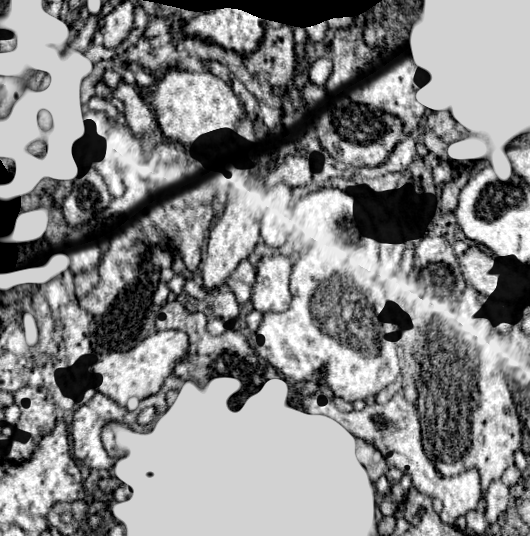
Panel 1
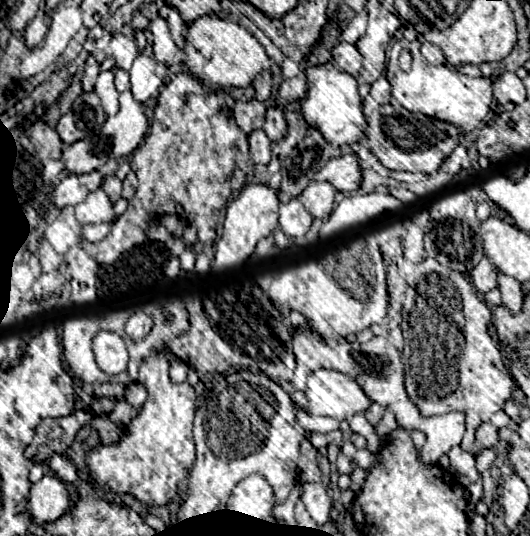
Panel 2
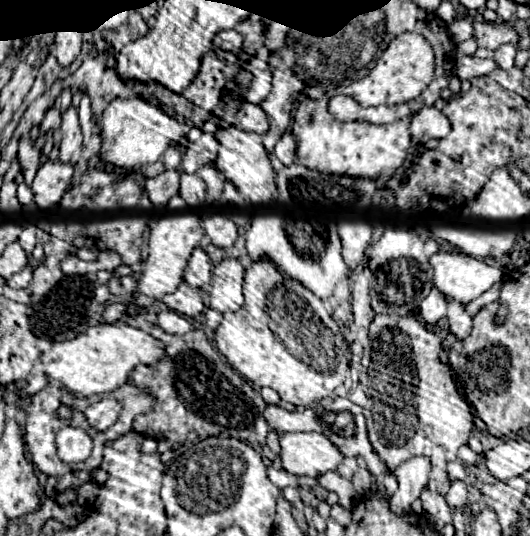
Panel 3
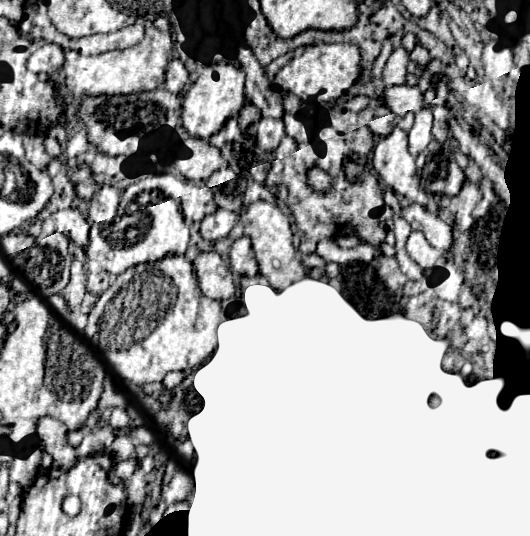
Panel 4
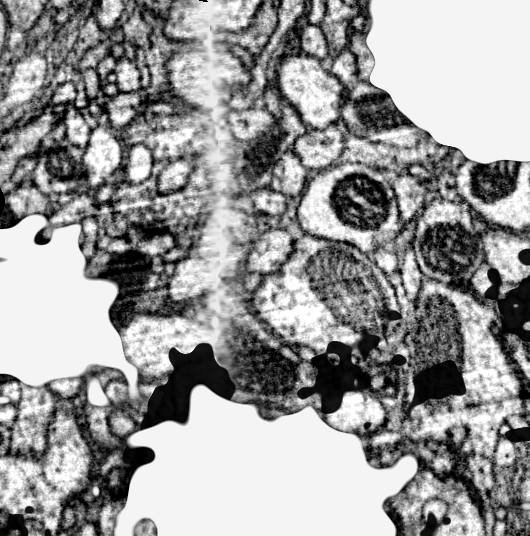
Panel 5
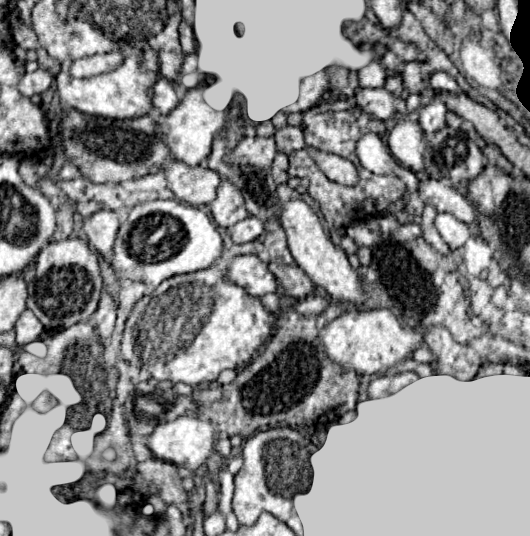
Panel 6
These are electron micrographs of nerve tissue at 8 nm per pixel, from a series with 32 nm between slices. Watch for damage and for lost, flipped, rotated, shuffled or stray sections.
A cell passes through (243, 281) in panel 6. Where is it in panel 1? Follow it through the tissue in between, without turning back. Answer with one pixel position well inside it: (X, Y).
(272, 293)

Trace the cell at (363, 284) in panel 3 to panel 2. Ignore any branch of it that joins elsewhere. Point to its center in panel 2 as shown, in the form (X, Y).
(414, 249)

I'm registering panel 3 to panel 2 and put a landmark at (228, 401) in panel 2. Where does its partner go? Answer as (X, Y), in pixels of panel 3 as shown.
(198, 462)

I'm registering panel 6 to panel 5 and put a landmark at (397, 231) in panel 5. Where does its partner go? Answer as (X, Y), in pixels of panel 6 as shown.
(117, 268)

